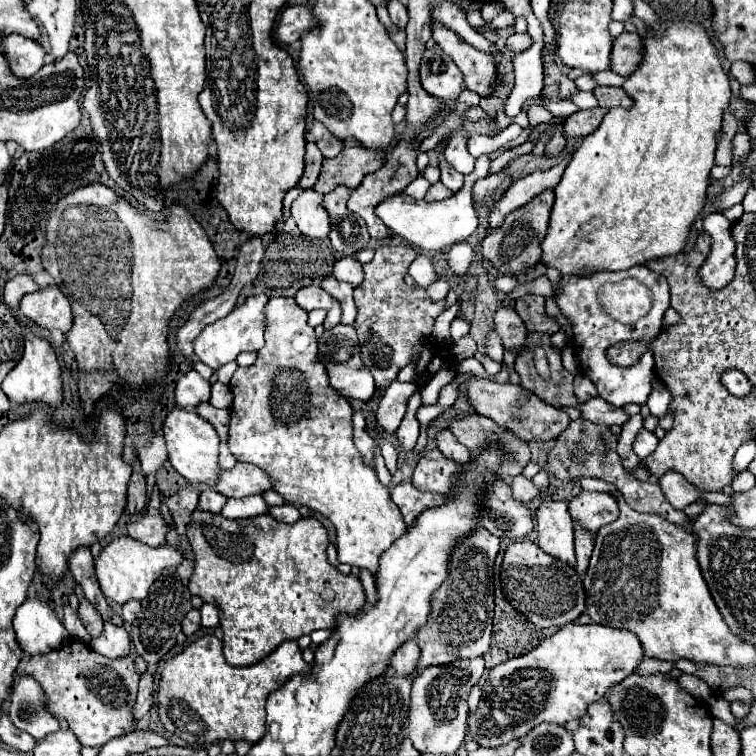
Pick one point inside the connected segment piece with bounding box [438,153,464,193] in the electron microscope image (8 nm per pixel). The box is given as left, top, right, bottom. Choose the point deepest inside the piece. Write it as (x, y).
(454, 180)

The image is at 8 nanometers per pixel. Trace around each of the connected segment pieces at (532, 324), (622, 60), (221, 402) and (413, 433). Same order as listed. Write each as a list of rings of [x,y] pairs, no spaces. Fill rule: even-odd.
[[[525,295],[521,297],[521,301],[515,301],[515,311],[523,319],[527,331],[553,335],[563,329],[563,325],[559,325],[555,317],[545,315],[545,297]]]
[[[621,33],[613,43],[613,71],[629,77],[643,61],[643,41],[637,33]]]
[[[217,381],[211,387],[211,401],[209,403],[213,407],[217,407],[217,409],[229,409],[233,405],[233,393],[231,393],[231,389],[227,385],[223,385],[223,383]]]
[[[415,392],[407,402],[407,411],[399,429],[397,429],[397,441],[399,441],[399,447],[403,453],[409,453],[415,443],[417,443],[417,437],[419,437],[419,422],[416,418],[416,411],[421,407],[421,395],[420,392]]]

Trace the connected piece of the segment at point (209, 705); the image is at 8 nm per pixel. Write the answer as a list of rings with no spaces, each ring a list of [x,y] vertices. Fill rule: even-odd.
[[[203,635],[163,665],[157,691],[159,717],[169,733],[179,735],[191,747],[225,739],[257,743],[267,733],[265,701],[269,693],[293,675],[307,673],[311,673],[311,669],[309,663],[303,661],[297,641],[285,641],[257,665],[231,667],[225,663],[221,641],[215,635]],[[185,705],[191,711],[185,711]]]

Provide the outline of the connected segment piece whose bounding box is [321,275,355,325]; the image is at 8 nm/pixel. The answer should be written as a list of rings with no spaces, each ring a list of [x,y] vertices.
[[[333,275],[325,277],[321,287],[333,295],[339,303],[341,303],[341,309],[343,309],[343,319],[341,323],[343,325],[351,325],[355,321],[355,303],[353,303],[353,287],[349,283],[341,283],[337,281]]]

